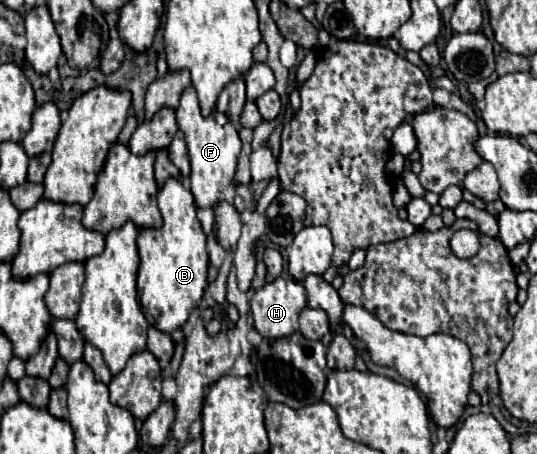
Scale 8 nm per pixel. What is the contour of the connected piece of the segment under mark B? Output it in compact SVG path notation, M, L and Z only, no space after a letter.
M170 178L158 192L158 208L162 212L162 228L144 228L138 234L138 302L150 326L172 334L190 316L208 286L208 252L206 234L196 218L192 192L176 178Z

